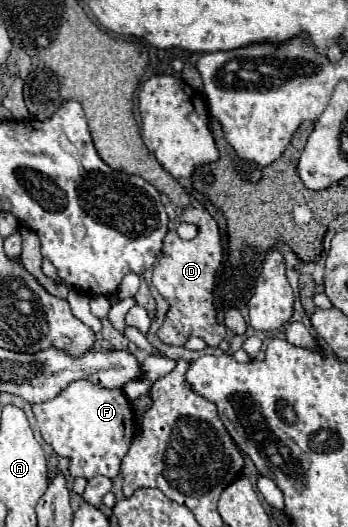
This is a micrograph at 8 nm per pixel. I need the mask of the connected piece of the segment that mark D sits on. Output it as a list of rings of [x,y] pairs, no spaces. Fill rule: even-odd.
[[[184,208],[180,214],[180,222],[196,224],[198,236],[194,240],[180,240],[176,232],[168,232],[164,238],[164,248],[158,264],[154,266],[152,284],[162,294],[162,298],[170,304],[162,328],[156,332],[164,344],[184,346],[190,336],[202,338],[210,348],[218,348],[218,344],[226,336],[226,326],[218,324],[216,310],[212,304],[212,288],[216,272],[222,263],[221,235],[216,220],[204,208]]]

